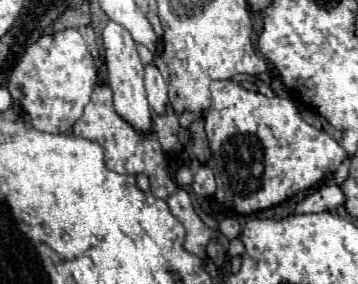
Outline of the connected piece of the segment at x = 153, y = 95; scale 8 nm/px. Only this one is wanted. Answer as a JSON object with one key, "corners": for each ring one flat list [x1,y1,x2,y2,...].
{"corners":[[154,64,146,66,144,82,146,82,146,94,148,94,150,108,156,114,164,114,166,104,168,104,168,88,166,88,166,82,164,82,160,70]]}

